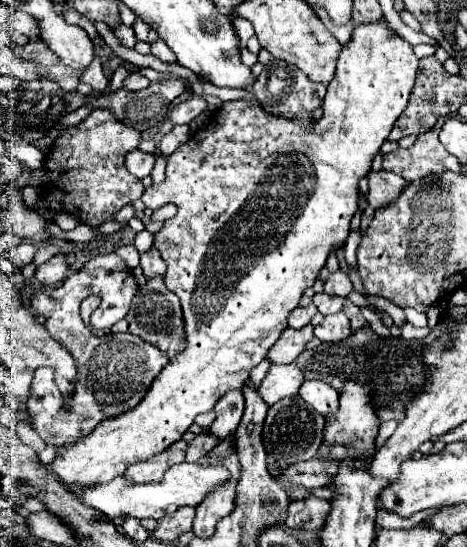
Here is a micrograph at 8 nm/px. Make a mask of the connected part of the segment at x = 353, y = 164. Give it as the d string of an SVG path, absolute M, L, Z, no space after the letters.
M375 22L375 24L367 24L367 26L357 26L355 32L353 32L351 42L343 48L343 52L339 56L335 78L327 86L327 96L325 96L325 102L323 102L323 118L315 124L315 132L303 132L297 122L291 122L291 120L285 120L285 118L267 116L261 110L261 106L257 104L257 100L233 100L233 102L223 102L221 110L215 112L215 116L211 118L207 128L201 130L201 136L191 136L189 142L179 146L169 156L167 172L165 172L165 182L163 184L147 186L143 191L141 200L146 208L151 208L151 210L157 210L157 208L161 208L165 204L175 204L177 210L179 210L177 216L167 220L165 226L155 234L155 246L161 252L163 260L167 262L165 284L167 284L167 288L171 292L175 292L179 296L181 306L183 306L185 352L181 352L181 356L175 356L159 372L157 380L153 380L153 384L149 386L149 396L145 396L145 400L141 400L141 404L137 404L137 408L133 408L133 412L125 412L125 416L113 416L113 420L103 420L93 432L89 432L89 436L81 436L81 440L75 440L73 444L67 444L67 446L61 446L57 450L57 456L53 458L53 462L47 466L47 470L51 470L51 474L55 474L59 480L63 480L65 484L69 484L75 490L77 488L89 488L93 484L113 480L115 476L125 474L129 464L147 460L147 458L163 452L167 446L175 444L177 440L181 440L181 436L189 430L189 426L193 424L197 414L213 410L215 402L221 396L225 396L233 388L241 388L247 382L249 372L267 356L269 348L277 342L281 332L287 328L289 312L299 306L299 298L303 296L305 288L313 286L313 282L319 276L319 270L325 266L327 256L339 244L343 244L347 240L347 236L349 236L349 222L351 222L353 214L357 212L359 180L363 176L367 176L367 172L371 170L371 160L381 150L381 144L387 140L395 120L401 116L401 112L407 106L409 94L411 94L413 84L415 84L417 64L419 64L419 58L415 56L413 46L409 42L405 42L403 38L397 38L383 24Z

